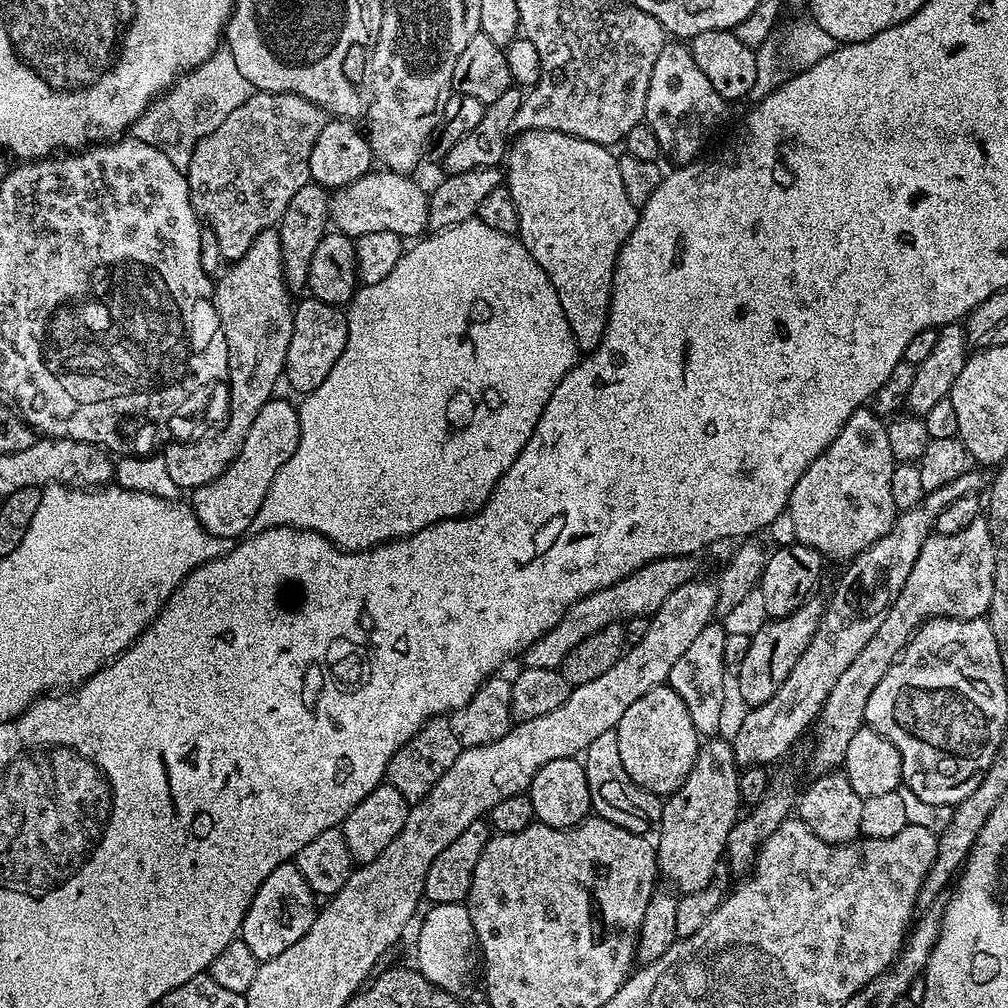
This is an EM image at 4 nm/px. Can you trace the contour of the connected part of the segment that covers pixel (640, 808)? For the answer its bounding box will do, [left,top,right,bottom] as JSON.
[582,731,664,836]

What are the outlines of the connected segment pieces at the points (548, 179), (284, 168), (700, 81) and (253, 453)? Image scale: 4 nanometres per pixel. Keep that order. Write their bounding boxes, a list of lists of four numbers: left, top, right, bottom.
[[506,128,638,354],[186,91,329,261],[643,42,726,165],[190,398,300,542]]

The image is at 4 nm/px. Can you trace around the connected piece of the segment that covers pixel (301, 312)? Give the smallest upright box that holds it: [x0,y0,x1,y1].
[283,298,348,394]

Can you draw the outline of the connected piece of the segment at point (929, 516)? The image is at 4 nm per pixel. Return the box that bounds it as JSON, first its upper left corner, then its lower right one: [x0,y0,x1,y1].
[730,470,986,769]

